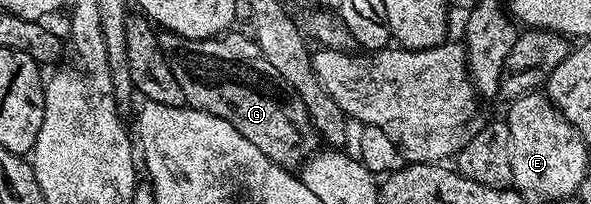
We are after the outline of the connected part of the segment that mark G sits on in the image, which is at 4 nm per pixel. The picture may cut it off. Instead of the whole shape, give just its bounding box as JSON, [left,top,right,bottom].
[159,30,310,169]

